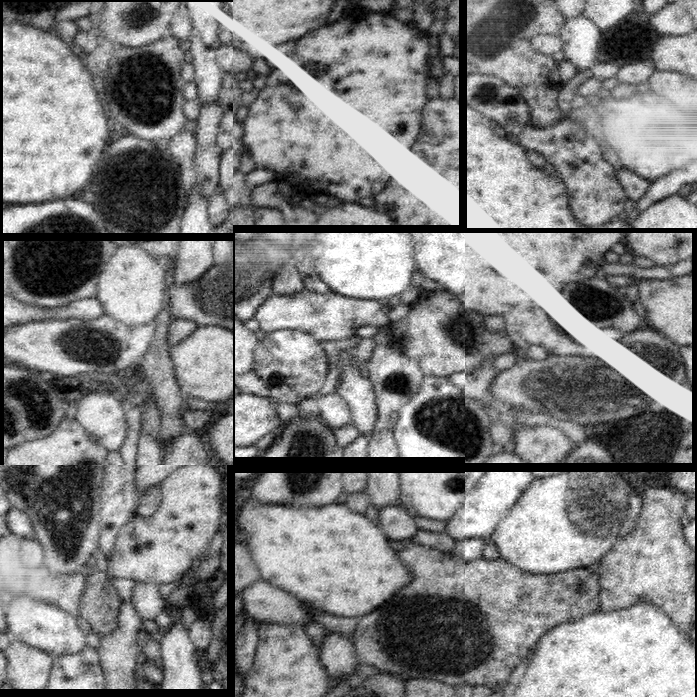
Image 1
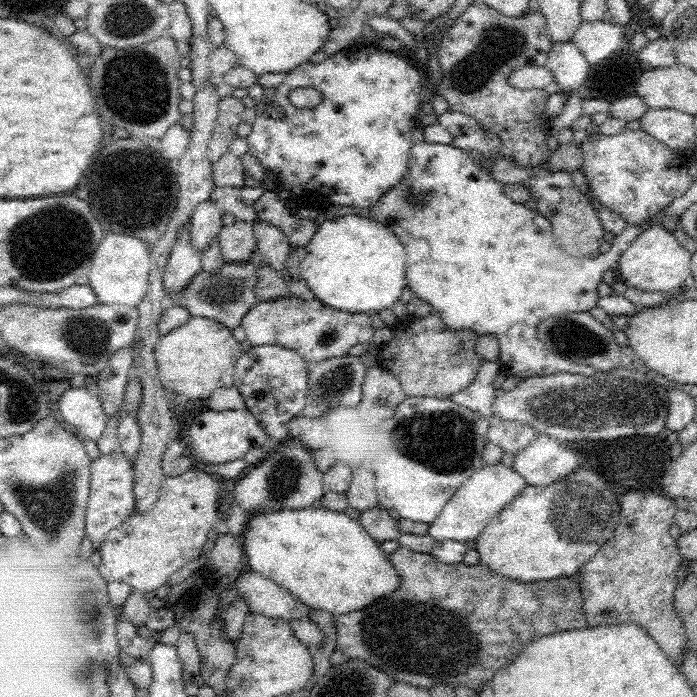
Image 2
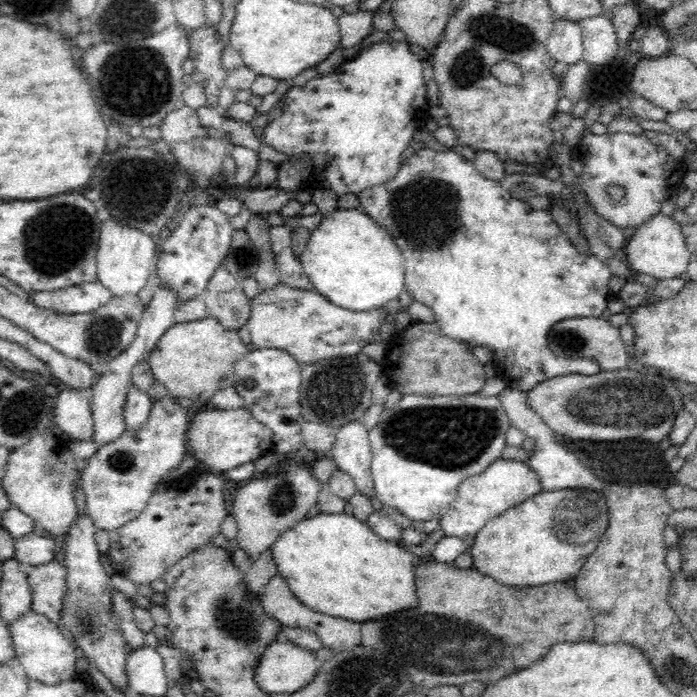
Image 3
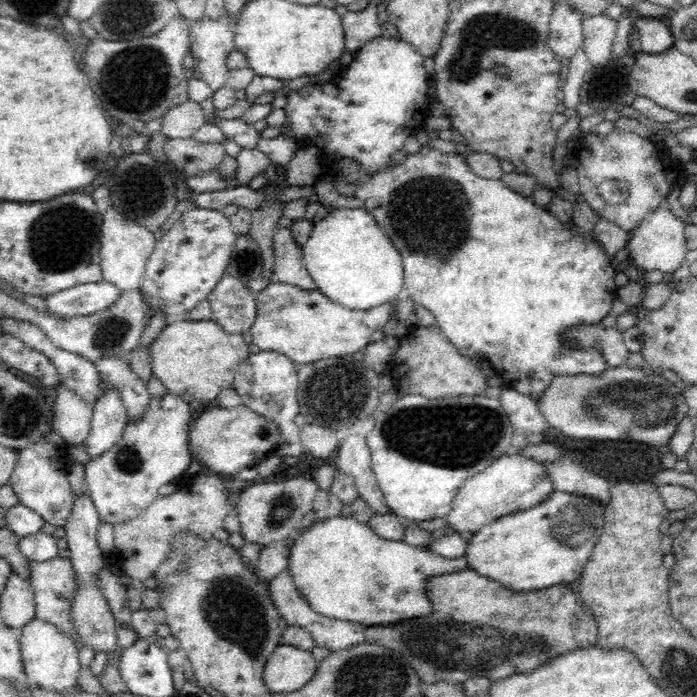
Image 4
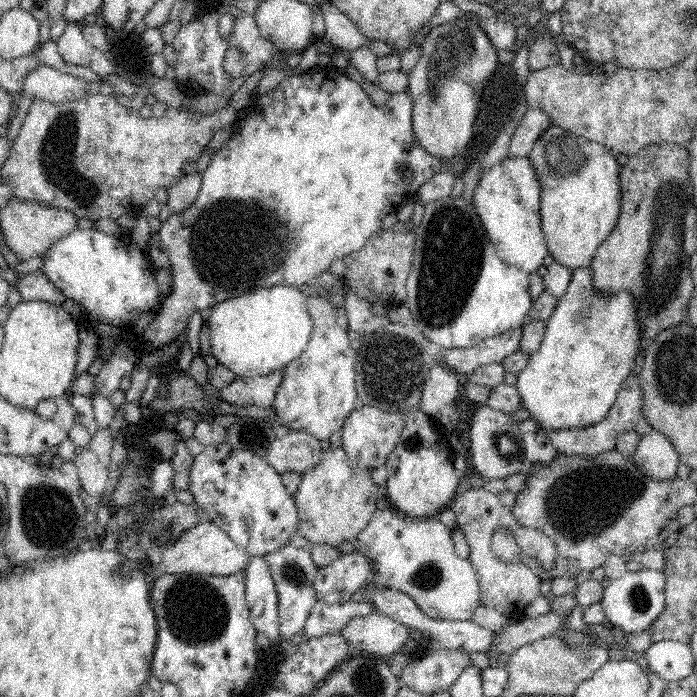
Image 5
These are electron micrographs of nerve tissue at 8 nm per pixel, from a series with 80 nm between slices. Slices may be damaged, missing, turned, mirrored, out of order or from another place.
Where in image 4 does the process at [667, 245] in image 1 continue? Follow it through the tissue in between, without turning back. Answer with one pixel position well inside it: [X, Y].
[660, 244]

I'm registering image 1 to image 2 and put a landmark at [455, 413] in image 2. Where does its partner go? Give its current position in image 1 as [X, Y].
[465, 398]

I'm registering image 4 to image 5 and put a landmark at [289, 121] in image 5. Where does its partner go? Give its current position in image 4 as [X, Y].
[564, 254]

